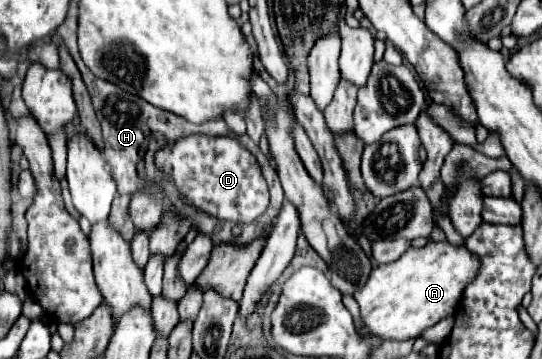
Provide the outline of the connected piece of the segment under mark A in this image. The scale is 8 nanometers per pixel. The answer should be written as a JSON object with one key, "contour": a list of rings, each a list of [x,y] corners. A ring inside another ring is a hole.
{"contour":[[[428,241],[424,247],[410,247],[398,261],[378,265],[372,273],[368,283],[356,291],[354,299],[360,301],[360,311],[362,311],[362,321],[366,325],[366,331],[372,335],[378,335],[382,341],[386,339],[410,339],[410,337],[420,337],[420,333],[426,327],[436,325],[440,319],[454,315],[456,305],[462,299],[462,293],[470,281],[478,275],[480,269],[480,257],[470,253],[466,245],[452,245],[450,241]]]}

